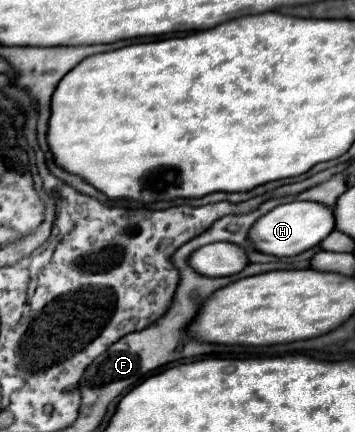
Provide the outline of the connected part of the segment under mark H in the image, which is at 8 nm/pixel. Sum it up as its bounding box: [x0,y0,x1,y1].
[249,202,335,256]

